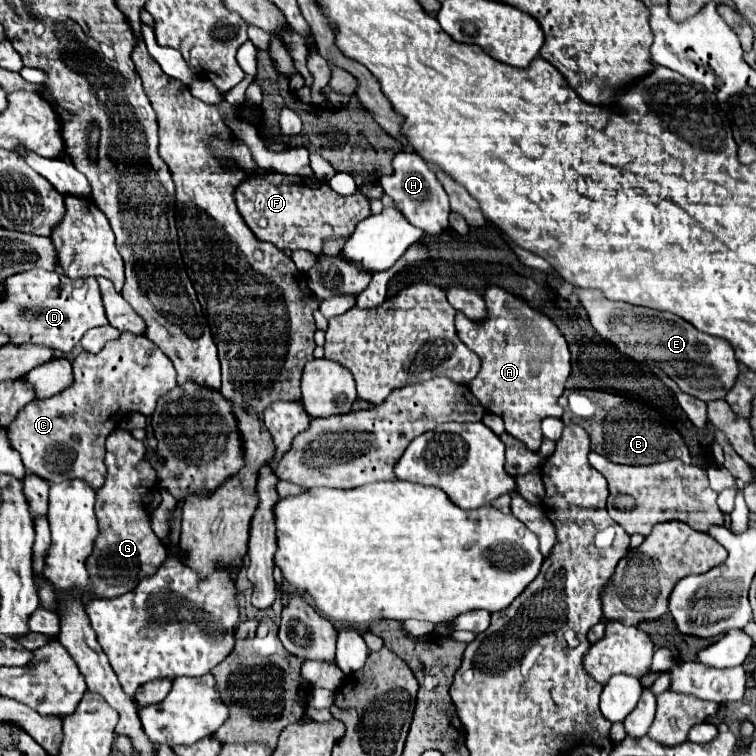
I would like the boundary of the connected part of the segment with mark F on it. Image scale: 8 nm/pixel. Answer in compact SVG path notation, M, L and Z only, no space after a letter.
M270 173L266 177L248 177L234 191L238 213L260 239L276 245L278 249L306 249L310 253L322 253L322 243L332 235L350 235L354 225L370 215L368 199L362 191L352 195L338 195L328 185L312 185L306 177Z

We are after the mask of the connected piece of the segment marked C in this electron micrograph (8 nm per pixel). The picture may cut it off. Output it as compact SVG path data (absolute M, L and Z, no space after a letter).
M122 333L120 339L108 341L102 353L83 351L72 367L72 387L46 401L28 403L18 411L6 431L24 467L38 477L50 483L80 477L82 481L90 481L94 489L100 489L106 479L106 437L128 411L152 415L158 397L176 387L176 371L172 361L148 337L134 333Z

